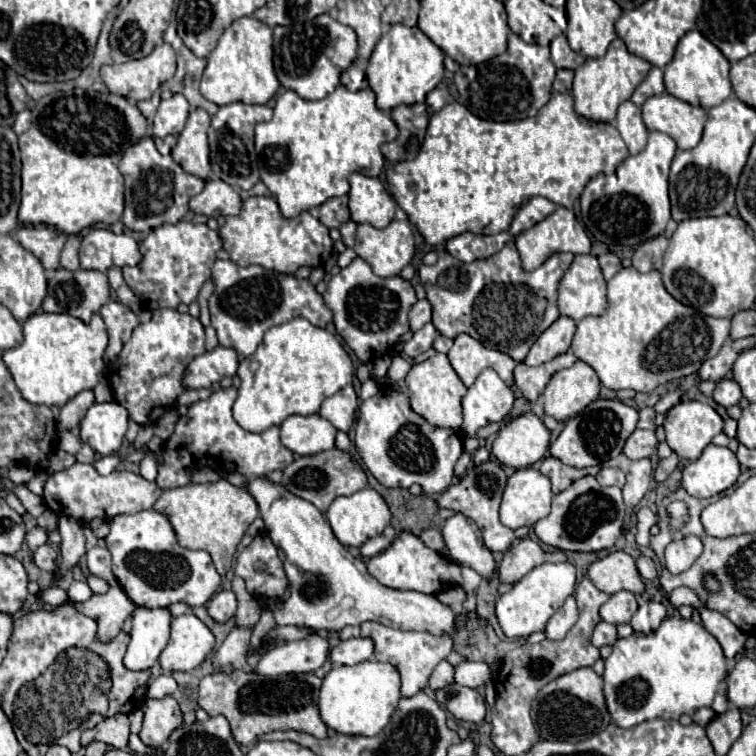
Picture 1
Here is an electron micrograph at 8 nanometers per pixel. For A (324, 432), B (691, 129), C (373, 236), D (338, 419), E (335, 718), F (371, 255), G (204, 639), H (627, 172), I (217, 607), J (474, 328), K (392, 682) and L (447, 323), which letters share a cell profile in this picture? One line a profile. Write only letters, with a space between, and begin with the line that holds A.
A
B
C F
D
E K
G
H
I
J L

